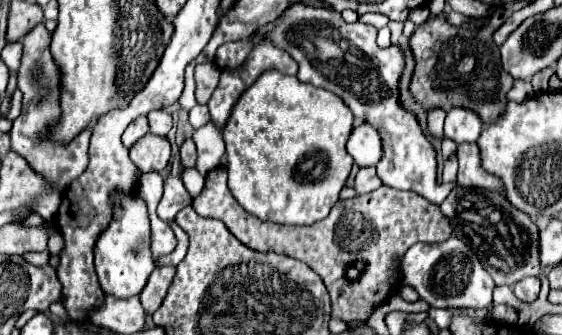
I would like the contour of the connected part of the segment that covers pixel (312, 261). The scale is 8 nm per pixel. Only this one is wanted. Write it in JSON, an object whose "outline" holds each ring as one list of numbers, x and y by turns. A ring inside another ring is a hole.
{"outline":[[216,167,208,173,202,193,192,201,194,211,202,217,224,221,232,235,254,251,274,251,306,263,328,287,332,301,330,315,336,319,366,319,390,293,397,293,402,255,414,243,442,243,452,235,450,221,442,215,438,205,428,203,428,199,412,191,396,191,384,185,356,199,338,201,326,219,310,227,260,221,238,205,226,185,226,177,226,167]]}

